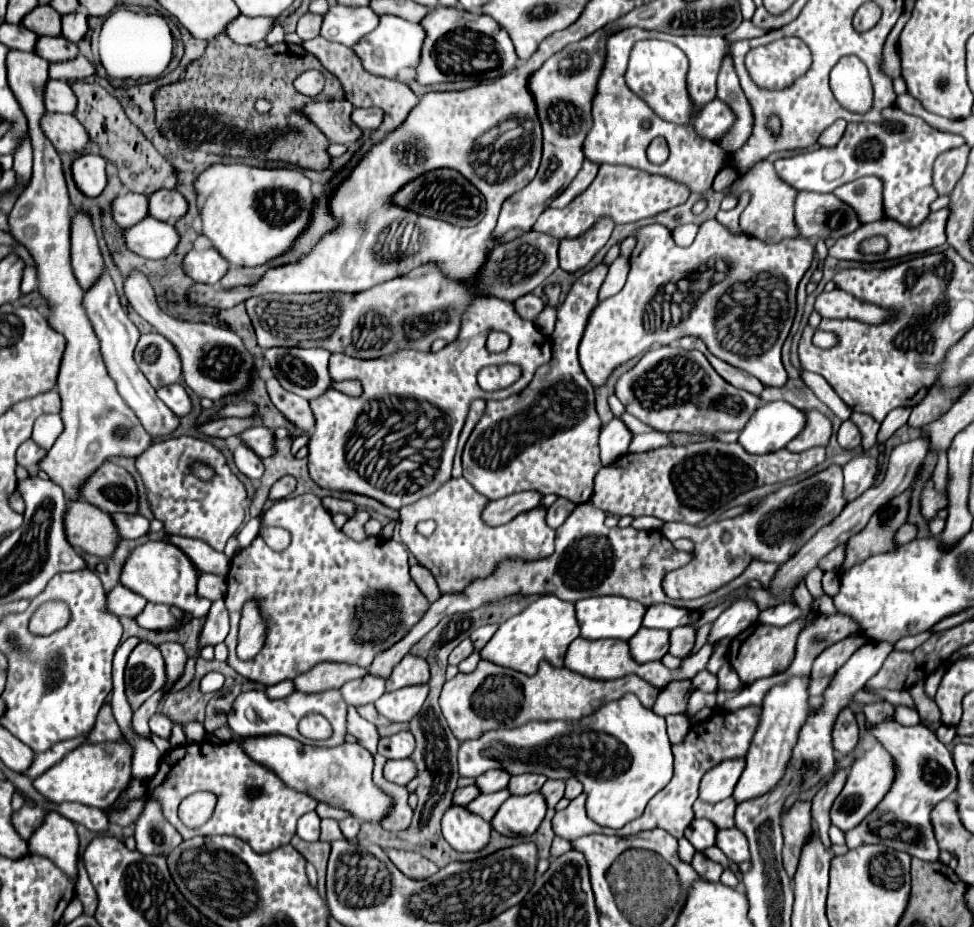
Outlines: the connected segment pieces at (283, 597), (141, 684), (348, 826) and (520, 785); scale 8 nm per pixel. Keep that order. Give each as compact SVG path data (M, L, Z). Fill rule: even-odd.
M303 494L293 498L277 500L271 508L265 510L263 522L267 526L281 526L287 528L291 534L291 544L283 552L271 550L263 538L255 538L251 546L237 552L237 556L231 560L231 570L227 574L227 594L225 604L229 608L231 616L231 630L225 638L229 658L227 664L241 674L247 680L259 682L263 686L273 686L283 680L291 680L307 670L311 670L319 662L347 662L357 664L361 668L367 668L377 652L383 650L381 642L359 642L355 638L359 630L359 618L355 610L371 600L373 608L363 612L365 616L389 616L389 640L387 644L393 646L397 640L421 620L425 614L425 608L429 608L429 600L423 596L423 592L417 588L413 578L409 576L409 554L403 544L395 540L383 540L383 538L365 538L363 542L355 542L349 536L345 536L339 528L335 528L331 514L323 508L321 500L315 494ZM247 600L257 600L257 606L261 610L261 616L265 620L265 646L261 652L251 660L237 660L235 646L237 646L237 630L241 620L241 610Z
M141 642L129 656L125 668L125 694L133 710L137 710L149 696L161 690L167 682L165 662L157 646Z
M343 818L341 822L339 822L339 828L341 828L341 832L343 832L343 836L347 838L347 840L355 840L357 838L357 832L359 832L359 828L361 828L361 822L357 820L357 818Z
M521 774L521 776L511 776L507 790L513 796L521 796L521 794L531 794L541 790L541 786L545 784L545 776L543 774Z

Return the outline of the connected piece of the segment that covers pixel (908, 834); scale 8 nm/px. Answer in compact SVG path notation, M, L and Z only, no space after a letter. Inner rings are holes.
M885 720L867 728L867 734L871 734L893 756L897 776L885 800L881 800L881 804L877 804L877 808L857 828L845 832L847 848L857 848L861 844L883 844L921 860L939 860L939 846L929 814L937 802L951 796L957 788L957 770L953 766L951 752L923 724L901 726L897 720Z

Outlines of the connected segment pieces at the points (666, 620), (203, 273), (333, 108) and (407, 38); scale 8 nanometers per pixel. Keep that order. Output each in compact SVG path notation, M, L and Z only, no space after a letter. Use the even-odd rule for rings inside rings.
M653 604L645 610L643 626L669 632L677 626L693 626L697 620L699 620L699 612L689 612L685 608L675 608L669 604Z
M213 248L209 250L189 250L183 258L183 270L191 280L203 284L217 284L221 276L229 270L229 262L219 256Z
M347 100L311 102L303 106L303 116L337 144L351 144L361 136L361 130L351 122L351 112L353 104Z
M381 14L377 28L373 32L369 32L369 36L363 36L351 50L361 58L361 64L369 74L395 78L395 74L401 68L409 68L419 62L419 52L421 52L423 40L425 40L425 30L421 28L421 24L407 22L399 16Z

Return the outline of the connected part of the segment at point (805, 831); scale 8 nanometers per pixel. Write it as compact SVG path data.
M799 800L789 810L781 814L781 828L783 828L783 866L789 876L795 874L797 862L801 856L801 846L811 836L811 802Z

